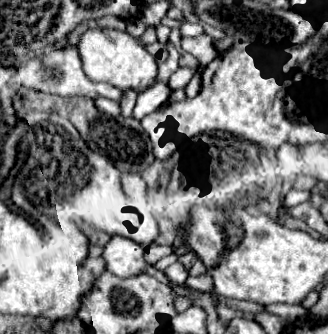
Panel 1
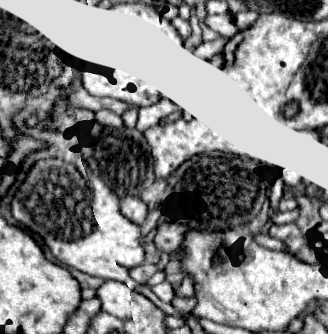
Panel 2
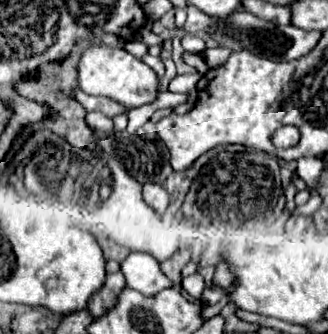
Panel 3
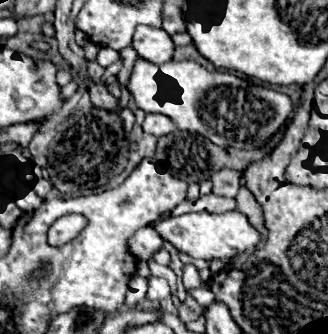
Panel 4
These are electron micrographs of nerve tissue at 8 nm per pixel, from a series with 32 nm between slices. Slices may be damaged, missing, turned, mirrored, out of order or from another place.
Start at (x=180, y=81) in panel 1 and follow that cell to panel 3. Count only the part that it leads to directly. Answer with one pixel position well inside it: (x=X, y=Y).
(x=182, y=84)

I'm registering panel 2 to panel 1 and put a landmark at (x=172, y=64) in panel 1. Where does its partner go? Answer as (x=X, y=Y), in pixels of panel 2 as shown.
(x=194, y=40)

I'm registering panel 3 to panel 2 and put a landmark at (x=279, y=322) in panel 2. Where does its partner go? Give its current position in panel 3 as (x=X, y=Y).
(x=311, y=310)

